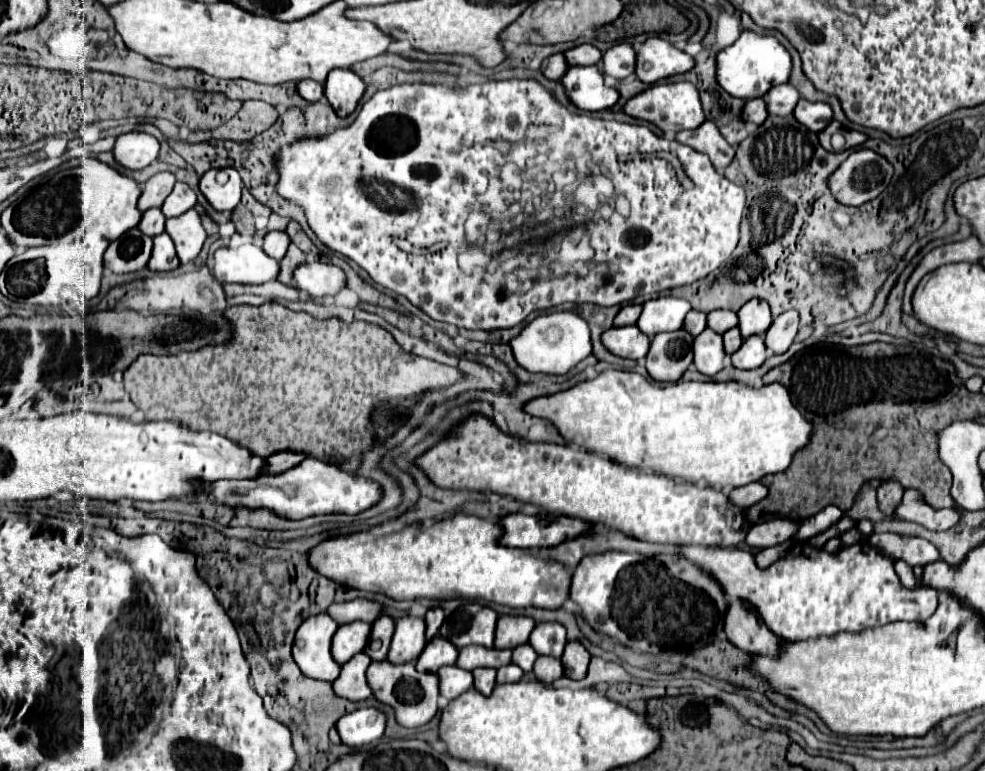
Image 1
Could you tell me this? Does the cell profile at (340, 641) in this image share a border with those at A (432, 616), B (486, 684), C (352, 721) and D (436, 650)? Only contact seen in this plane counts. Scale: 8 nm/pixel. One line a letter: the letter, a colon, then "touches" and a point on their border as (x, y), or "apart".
A: apart
B: apart
C: apart
D: apart

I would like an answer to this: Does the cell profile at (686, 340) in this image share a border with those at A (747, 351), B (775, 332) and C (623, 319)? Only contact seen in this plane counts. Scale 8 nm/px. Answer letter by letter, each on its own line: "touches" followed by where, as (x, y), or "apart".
A: apart
B: apart
C: apart

